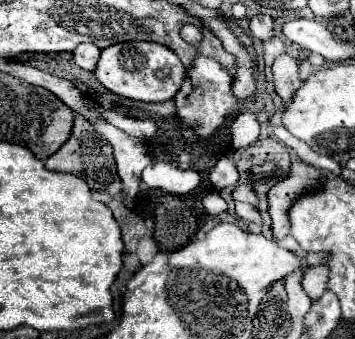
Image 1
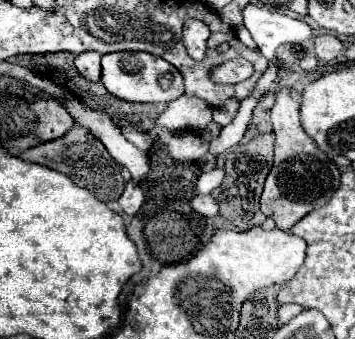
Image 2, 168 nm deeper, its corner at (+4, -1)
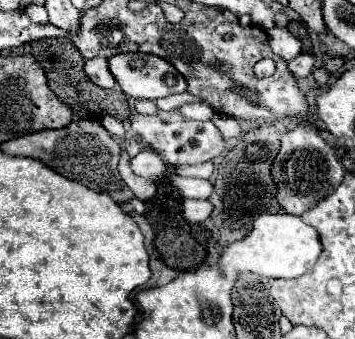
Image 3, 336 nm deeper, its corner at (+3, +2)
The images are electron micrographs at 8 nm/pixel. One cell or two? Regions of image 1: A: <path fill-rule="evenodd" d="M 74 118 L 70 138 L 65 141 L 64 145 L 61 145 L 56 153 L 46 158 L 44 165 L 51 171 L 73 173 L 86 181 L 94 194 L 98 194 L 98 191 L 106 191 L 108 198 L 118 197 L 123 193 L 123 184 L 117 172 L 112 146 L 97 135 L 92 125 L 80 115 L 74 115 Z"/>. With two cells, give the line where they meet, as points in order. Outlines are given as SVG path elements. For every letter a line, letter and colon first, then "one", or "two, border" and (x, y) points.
A: one

